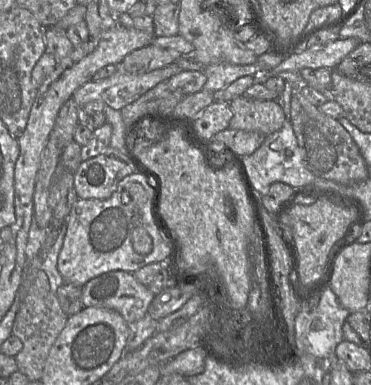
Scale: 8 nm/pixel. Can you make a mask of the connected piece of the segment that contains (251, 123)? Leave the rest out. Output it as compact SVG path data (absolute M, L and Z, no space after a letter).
M241 95L229 104L233 111L229 128L233 130L268 136L280 130L286 120L283 107L276 100L250 99Z

